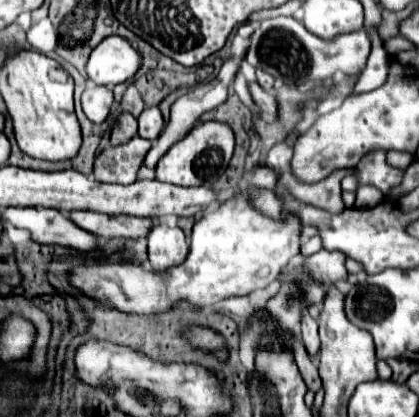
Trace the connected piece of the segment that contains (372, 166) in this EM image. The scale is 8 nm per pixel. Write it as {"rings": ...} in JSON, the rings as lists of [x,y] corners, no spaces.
{"rings":[[[373,151],[365,155],[355,169],[361,185],[375,185],[383,193],[387,193],[391,187],[397,187],[403,177],[403,169],[387,165],[383,151]]]}

